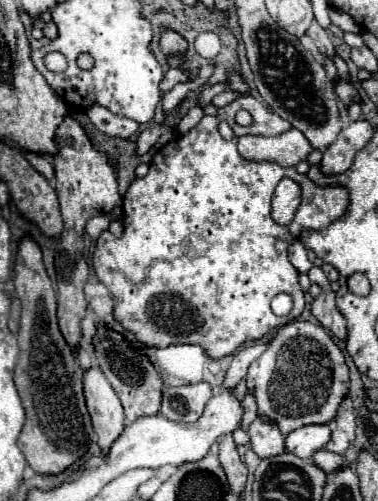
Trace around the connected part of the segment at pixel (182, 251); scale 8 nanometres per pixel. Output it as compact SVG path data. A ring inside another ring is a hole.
M239 96L231 104L221 106L215 116L203 116L195 128L179 136L175 142L171 140L167 150L163 146L153 156L149 174L131 182L123 196L123 234L117 238L109 230L101 232L93 252L93 270L97 280L115 300L115 320L119 320L121 326L143 346L167 348L173 344L201 344L209 358L223 358L233 354L245 342L259 340L279 324L287 324L301 316L305 298L299 286L299 272L287 258L287 248L303 230L321 230L339 220L347 212L351 200L345 186L323 188L295 168L283 168L275 162L245 160L237 152L239 136L277 136L289 128L291 124L285 118L267 112L267 108L253 96ZM239 110L247 110L255 122L251 126L239 126L235 122ZM221 120L233 126L235 136L231 140L223 140L217 132ZM283 176L299 182L303 190L301 206L297 208L293 222L287 226L281 226L271 218L273 192ZM279 292L291 294L295 302L293 310L283 318L271 312L271 300Z

